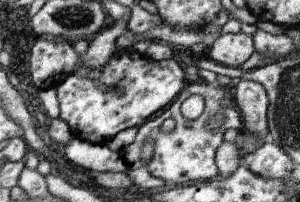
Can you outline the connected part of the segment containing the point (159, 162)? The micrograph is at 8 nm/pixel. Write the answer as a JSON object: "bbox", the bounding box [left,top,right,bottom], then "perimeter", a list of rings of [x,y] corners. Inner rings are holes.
{"bbox":[121,81,243,186],"perimeter":[[[205,81],[187,83],[185,88],[166,109],[155,114],[151,119],[147,119],[138,127],[134,143],[123,149],[121,155],[129,169],[136,169],[135,150],[139,150],[145,144],[145,141],[153,141],[153,156],[145,163],[146,168],[151,176],[165,180],[165,184],[189,186],[218,178],[216,152],[222,142],[225,141],[223,137],[225,132],[229,128],[243,130],[242,118],[238,109],[235,106],[226,107],[226,105],[221,105],[223,93],[223,89],[217,87],[217,84],[208,84]],[[193,94],[203,96],[205,99],[205,110],[199,118],[187,120],[181,116],[179,108]],[[219,114],[224,114],[223,128],[212,129],[208,121],[211,117],[216,117]],[[167,118],[173,118],[176,122],[175,130],[170,134],[161,132],[161,124]]]}

